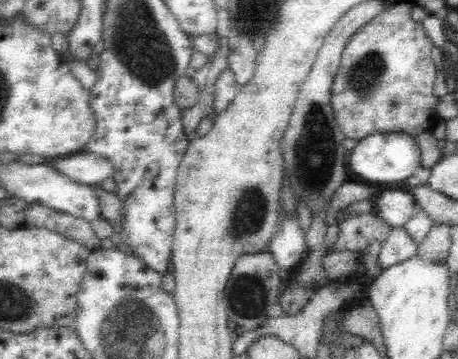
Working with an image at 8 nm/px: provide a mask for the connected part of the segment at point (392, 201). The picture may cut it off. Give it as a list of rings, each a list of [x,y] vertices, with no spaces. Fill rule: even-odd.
[[[387,190],[375,199],[375,211],[392,227],[402,227],[412,216],[415,201],[407,190]]]

